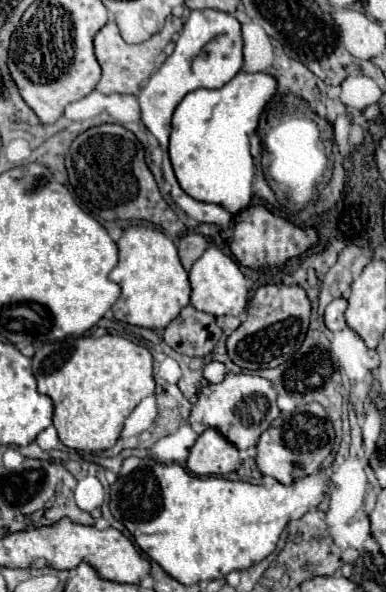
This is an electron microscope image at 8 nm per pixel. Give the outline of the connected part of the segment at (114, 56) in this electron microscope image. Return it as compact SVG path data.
M170 16L166 26L154 34L150 40L142 42L142 44L126 44L118 32L118 26L110 20L104 28L98 30L98 34L94 36L94 50L96 50L96 58L98 64L102 68L102 78L96 84L96 90L102 94L138 94L140 86L144 80L150 78L150 74L156 70L156 58L160 52L164 52L166 44L170 42L172 34L178 32L178 22L174 22L174 18Z

